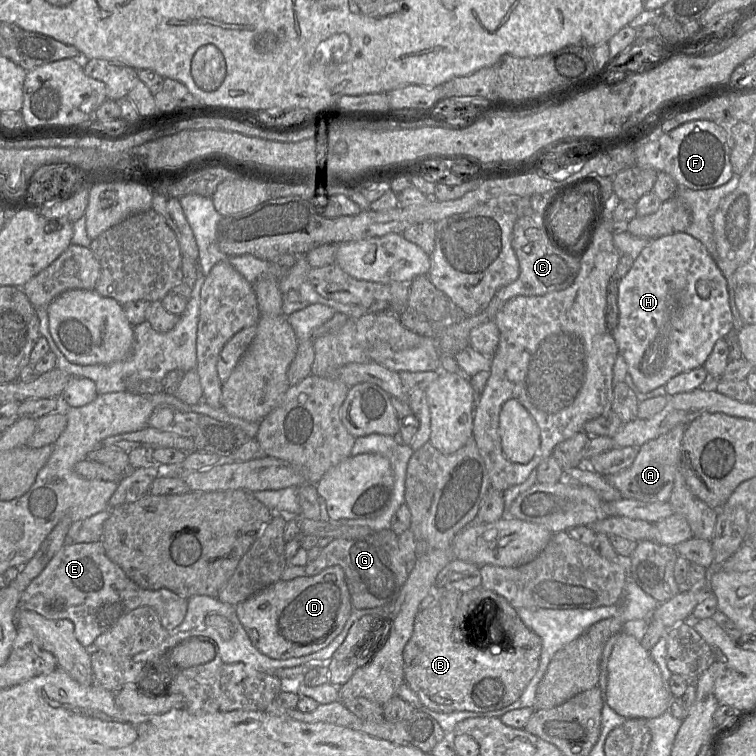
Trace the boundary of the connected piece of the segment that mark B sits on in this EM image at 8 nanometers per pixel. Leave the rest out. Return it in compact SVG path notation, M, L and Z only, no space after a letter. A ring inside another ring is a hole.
M482 586L476 587L469 590L443 590L437 592L436 601L424 610L419 610L416 615L414 622L413 633L406 643L403 651L403 670L404 670L404 682L416 693L419 697L421 704L437 712L451 713L456 711L473 711L473 712L488 712L493 710L502 709L513 702L515 702L523 693L524 689L527 687L530 680L535 675L539 663L540 655L542 651L542 640L541 638L530 628L526 626L520 616L517 615L516 609L502 596L498 595L492 590L488 590ZM480 603L479 608L484 613L486 609L489 609L488 616L490 613L495 614L491 625L494 626L495 631L499 628L499 633L492 637L491 646L487 646L487 649L480 650L475 647L471 647L464 643L463 640L463 630L464 626L468 622L468 618L471 618L471 610Z

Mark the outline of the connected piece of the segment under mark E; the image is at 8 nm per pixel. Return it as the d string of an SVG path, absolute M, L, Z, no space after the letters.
M102 541L91 543L68 543L53 556L45 569L24 590L20 597L19 608L31 610L49 620L70 620L74 625L77 641L85 648L92 649L94 640L108 631L114 624L131 610L152 607L158 614L162 626L167 631L175 631L187 611L187 599L168 589L147 590L130 580L122 569L105 554Z

